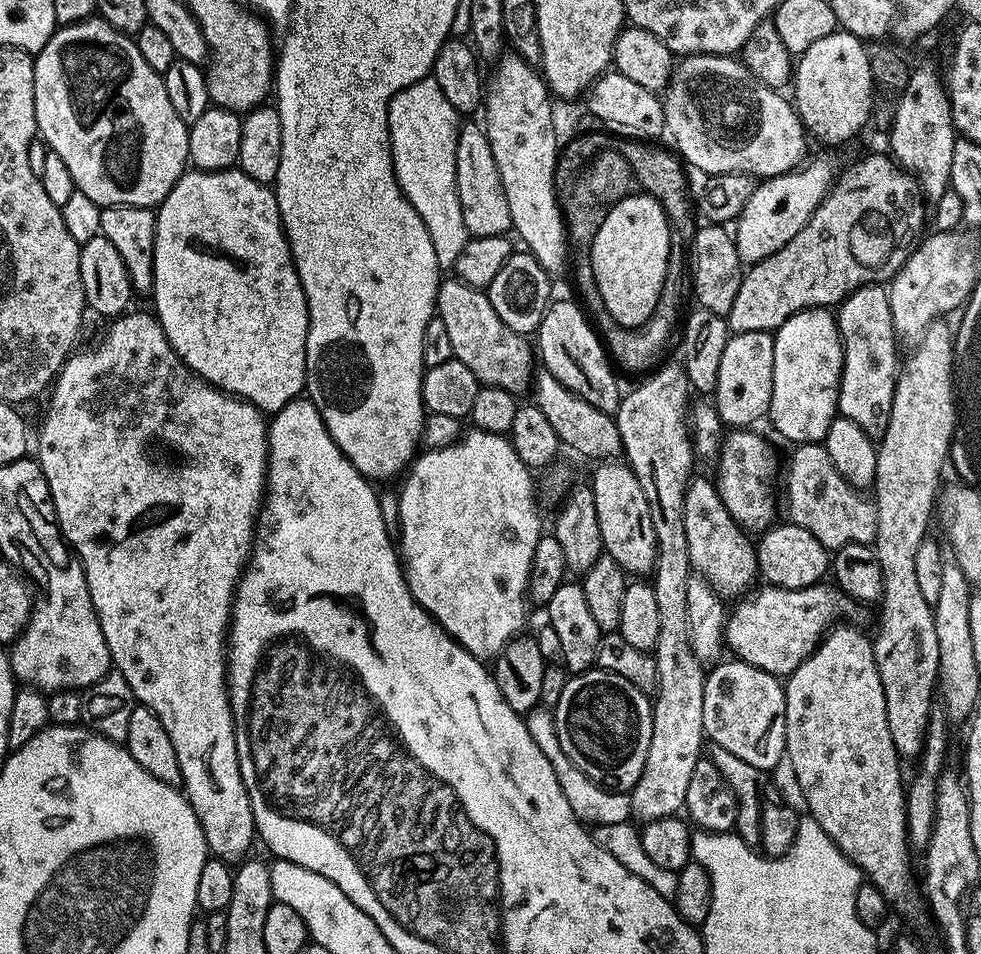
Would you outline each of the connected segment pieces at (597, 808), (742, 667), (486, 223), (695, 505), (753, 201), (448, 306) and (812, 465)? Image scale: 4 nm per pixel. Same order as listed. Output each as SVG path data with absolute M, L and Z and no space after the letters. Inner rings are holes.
M537 706L527 713L526 723L530 730L530 738L534 738L538 750L542 750L546 758L550 758L550 766L554 766L554 774L558 774L558 786L562 786L562 794L566 794L566 802L570 802L570 810L574 810L581 824L611 826L614 822L629 822L632 816L631 795L601 788L585 772L578 770L578 766L570 762L570 758L566 758L566 750L562 750L562 742L558 742L555 715L547 707Z
M726 660L717 663L704 677L702 722L705 737L712 744L722 746L722 750L730 750L730 754L742 758L742 762L750 762L750 766L772 770L786 756L784 684L766 670L750 666L745 660Z
M465 123L458 134L456 150L456 189L462 206L462 219L466 221L469 237L503 236L512 232L510 206L506 202L506 190L502 190L502 178L498 178L498 166L490 150L488 135L479 123Z
M696 474L689 480L684 494L682 522L686 526L686 542L693 569L704 576L710 586L714 586L721 598L743 597L757 583L755 580L758 580L756 545L750 539L749 533L734 522L726 506L722 506L722 498L709 477L707 480Z
M810 160L791 172L769 176L757 183L754 194L750 194L750 202L742 206L734 221L736 249L741 261L754 265L782 250L782 246L786 246L786 242L790 242L790 238L810 222L810 214L814 214L814 210L818 210L820 203L828 197L828 191L837 179L838 168L828 160Z
M455 278L441 279L435 315L446 322L453 357L462 361L469 370L474 370L481 385L493 384L513 394L529 391L532 360L534 364L533 345L529 341L528 345L521 333L510 330L510 326L506 326L506 322L494 314L487 291L471 288Z
M821 443L797 445L793 452L786 466L784 492L782 488L782 504L786 506L787 519L809 530L830 552L848 544L871 545L877 534L875 501L845 482Z

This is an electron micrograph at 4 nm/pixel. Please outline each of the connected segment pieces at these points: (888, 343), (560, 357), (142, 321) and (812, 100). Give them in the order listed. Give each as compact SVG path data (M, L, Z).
M878 284L861 286L840 303L834 315L844 351L838 390L839 415L850 418L850 422L858 422L868 436L879 438L890 422L890 406L894 402L898 375L898 338L893 330L887 287Z
M553 299L544 311L544 317L534 336L539 363L541 360L544 363L541 364L543 371L554 374L554 378L558 378L566 390L578 394L578 398L586 398L590 406L614 414L620 409L622 391L616 385L613 365L583 307L575 299L572 300Z
M129 310L123 316L115 317L109 324L112 325L101 334L97 344L73 351L61 366L60 373L56 375L50 388L52 397L48 400L40 433L37 436L35 433L34 436L34 456L45 475L60 533L64 535L69 548L80 557L80 565L86 574L86 586L90 590L90 602L94 602L102 634L106 634L106 646L112 655L112 668L122 674L137 701L154 710L154 714L158 714L158 722L166 726L166 734L170 734L170 742L174 742L174 750L178 753L178 766L184 779L182 791L192 803L194 814L206 834L209 853L229 866L236 866L251 853L248 851L257 835L250 794L246 794L242 770L238 766L236 727L228 697L227 643L232 622L232 600L236 596L236 585L252 555L256 521L268 483L269 421L265 413L247 400L229 396L191 372L170 346L160 321L151 311Z
M843 30L826 34L810 50L799 53L791 88L795 110L811 139L813 136L824 144L854 139L872 120L872 75L865 41Z

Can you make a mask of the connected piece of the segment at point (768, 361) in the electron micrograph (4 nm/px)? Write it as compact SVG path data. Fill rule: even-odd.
M738 332L729 335L726 350L722 350L722 363L718 365L718 386L714 405L721 422L729 429L751 429L755 420L763 421L768 415L770 394L774 390L774 335L772 332Z

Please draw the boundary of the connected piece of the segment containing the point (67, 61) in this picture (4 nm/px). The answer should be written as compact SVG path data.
M99 18L79 20L76 24L66 24L57 27L52 36L46 42L41 52L35 53L34 59L34 114L36 115L36 131L42 137L45 145L62 162L66 162L66 170L70 170L70 178L74 178L76 191L86 194L86 198L94 198L94 202L101 208L118 206L138 206L139 208L155 209L174 190L178 178L189 167L188 158L188 129L189 125L178 118L174 105L170 102L170 94L166 94L166 86L161 73L150 70L149 64L144 61L142 54L138 54L138 46L135 39L125 36L124 33L114 30L106 21Z

